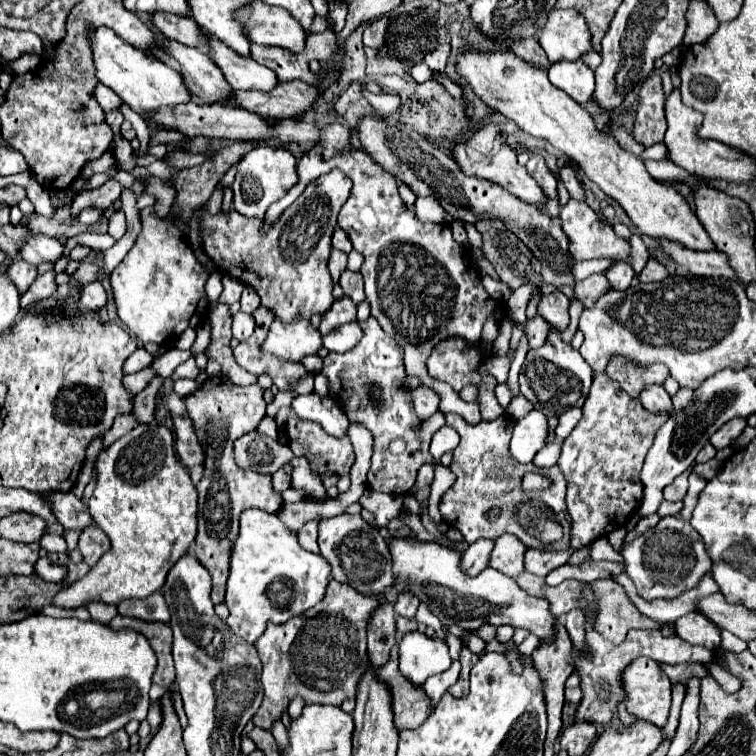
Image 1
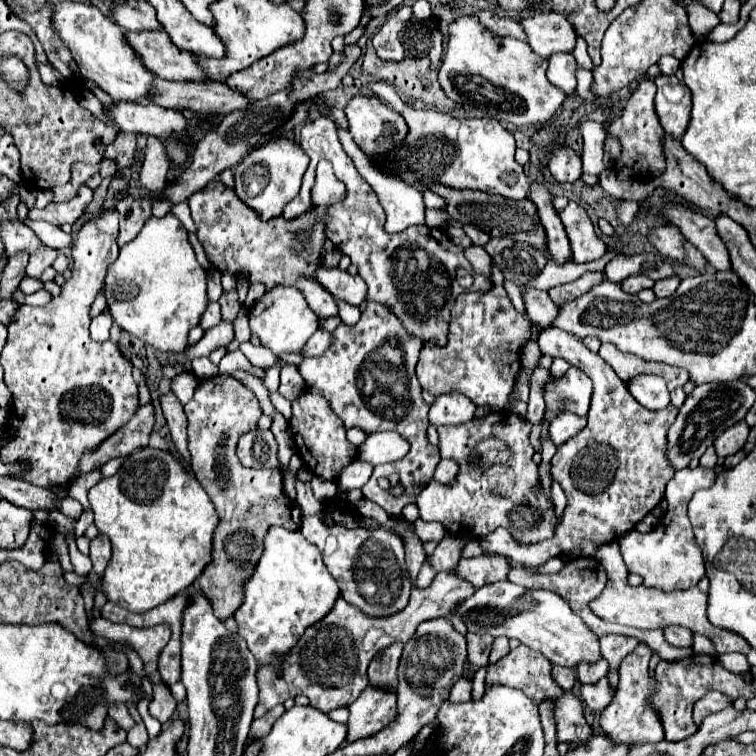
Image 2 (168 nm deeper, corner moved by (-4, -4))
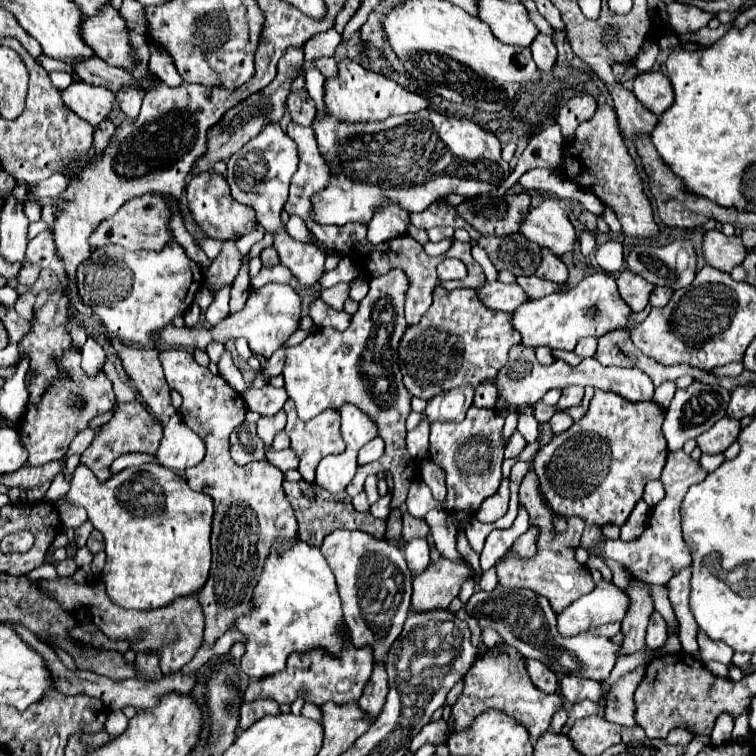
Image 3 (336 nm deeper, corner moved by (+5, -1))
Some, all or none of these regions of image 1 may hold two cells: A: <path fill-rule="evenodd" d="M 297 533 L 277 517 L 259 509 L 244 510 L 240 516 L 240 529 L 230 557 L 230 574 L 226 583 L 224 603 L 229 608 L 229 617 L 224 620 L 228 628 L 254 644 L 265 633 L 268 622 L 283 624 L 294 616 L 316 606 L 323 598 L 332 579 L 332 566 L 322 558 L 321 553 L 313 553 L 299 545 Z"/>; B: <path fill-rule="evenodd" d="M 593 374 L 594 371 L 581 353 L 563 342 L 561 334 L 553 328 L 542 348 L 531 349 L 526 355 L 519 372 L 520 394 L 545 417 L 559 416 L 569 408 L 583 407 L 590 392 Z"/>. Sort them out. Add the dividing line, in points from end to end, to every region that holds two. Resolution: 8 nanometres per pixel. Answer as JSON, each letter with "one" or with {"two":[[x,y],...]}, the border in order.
{"A":"one","B":"one"}

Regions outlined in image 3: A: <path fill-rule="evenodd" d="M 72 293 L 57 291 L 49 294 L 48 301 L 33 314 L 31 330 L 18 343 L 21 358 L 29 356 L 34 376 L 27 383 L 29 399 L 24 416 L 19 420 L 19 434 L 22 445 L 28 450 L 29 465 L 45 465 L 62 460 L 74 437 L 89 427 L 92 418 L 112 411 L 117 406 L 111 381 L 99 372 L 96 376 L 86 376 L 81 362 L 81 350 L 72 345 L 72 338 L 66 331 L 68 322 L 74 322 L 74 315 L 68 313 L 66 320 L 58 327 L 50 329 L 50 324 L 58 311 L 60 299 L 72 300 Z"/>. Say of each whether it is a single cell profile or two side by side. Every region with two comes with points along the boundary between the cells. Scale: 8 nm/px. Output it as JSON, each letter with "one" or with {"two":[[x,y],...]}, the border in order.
{"A":"one"}

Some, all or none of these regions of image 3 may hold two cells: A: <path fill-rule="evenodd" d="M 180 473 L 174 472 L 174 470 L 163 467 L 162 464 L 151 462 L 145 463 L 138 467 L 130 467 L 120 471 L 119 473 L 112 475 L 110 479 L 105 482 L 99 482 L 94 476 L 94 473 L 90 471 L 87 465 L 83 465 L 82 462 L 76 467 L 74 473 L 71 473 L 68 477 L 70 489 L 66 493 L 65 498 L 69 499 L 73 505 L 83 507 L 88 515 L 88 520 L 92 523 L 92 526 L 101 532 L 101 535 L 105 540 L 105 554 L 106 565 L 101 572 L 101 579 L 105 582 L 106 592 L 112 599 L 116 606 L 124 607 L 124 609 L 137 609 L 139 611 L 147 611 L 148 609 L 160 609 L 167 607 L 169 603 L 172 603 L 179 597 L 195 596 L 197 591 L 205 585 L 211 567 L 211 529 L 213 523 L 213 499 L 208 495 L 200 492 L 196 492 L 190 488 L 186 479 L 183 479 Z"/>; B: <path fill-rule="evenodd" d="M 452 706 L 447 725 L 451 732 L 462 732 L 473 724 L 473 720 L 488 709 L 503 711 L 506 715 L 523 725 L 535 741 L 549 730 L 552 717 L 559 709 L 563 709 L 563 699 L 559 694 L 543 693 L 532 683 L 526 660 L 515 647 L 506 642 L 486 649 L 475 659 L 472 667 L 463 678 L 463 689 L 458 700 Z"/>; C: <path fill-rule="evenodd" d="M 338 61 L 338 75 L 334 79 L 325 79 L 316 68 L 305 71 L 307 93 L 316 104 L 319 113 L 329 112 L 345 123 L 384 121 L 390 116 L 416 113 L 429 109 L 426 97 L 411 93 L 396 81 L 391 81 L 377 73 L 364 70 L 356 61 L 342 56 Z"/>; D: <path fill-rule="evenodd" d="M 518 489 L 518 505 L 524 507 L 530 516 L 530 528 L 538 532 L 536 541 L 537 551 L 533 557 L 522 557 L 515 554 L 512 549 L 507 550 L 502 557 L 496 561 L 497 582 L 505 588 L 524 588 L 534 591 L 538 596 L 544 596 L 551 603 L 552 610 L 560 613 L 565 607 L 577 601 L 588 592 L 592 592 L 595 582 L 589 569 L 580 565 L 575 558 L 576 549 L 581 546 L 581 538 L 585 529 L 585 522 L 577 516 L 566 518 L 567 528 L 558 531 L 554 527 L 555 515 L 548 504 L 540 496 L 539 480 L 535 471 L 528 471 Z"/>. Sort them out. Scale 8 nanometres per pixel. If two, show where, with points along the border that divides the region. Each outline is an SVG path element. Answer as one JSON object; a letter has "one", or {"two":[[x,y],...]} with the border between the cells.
{"A":"one","B":"one","C":{"two":[[327,79],[323,83],[323,102],[327,111]]},"D":"one"}

